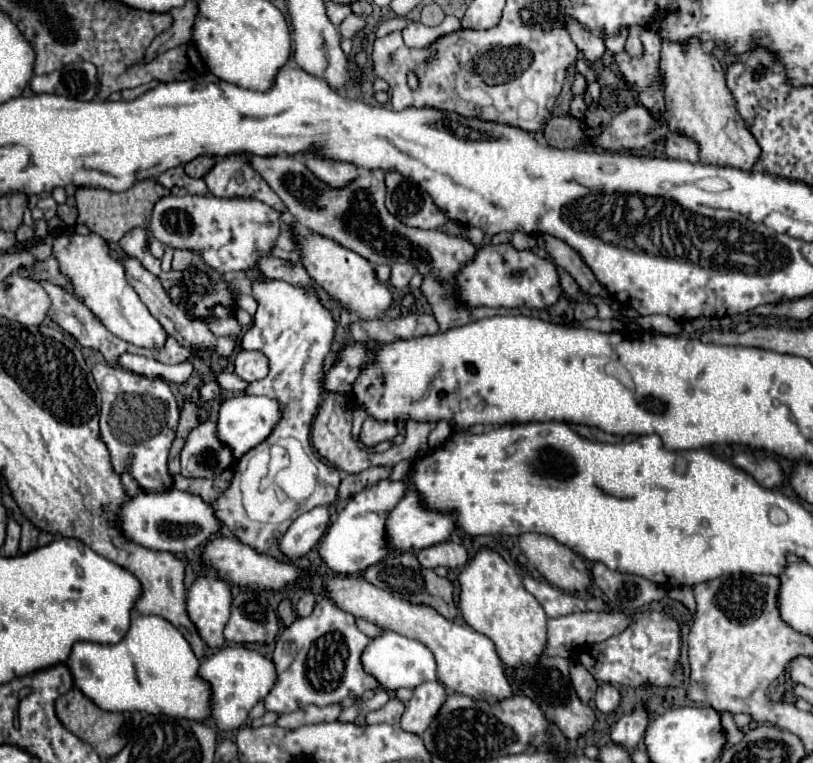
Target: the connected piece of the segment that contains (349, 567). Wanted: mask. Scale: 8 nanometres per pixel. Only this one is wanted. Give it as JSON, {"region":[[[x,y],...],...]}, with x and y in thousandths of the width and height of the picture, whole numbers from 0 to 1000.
{"region":[[[472,628],[465,636],[435,649],[428,657],[428,662],[416,672],[413,683],[406,688],[403,699],[399,701],[391,717],[394,733],[401,738],[401,743],[408,746],[411,751],[431,754],[445,751],[455,740],[465,738],[477,725],[477,717],[472,717],[472,680],[477,678],[482,664],[487,664],[487,659],[494,654],[497,644],[499,644],[497,630],[482,633]]]}

